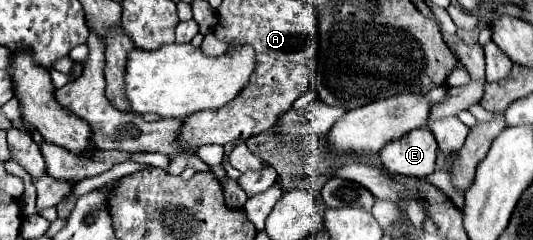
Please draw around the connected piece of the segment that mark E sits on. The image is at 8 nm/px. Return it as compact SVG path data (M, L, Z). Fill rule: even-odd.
M416 128L400 140L388 142L380 152L380 160L392 174L426 178L436 170L436 154L438 144L434 134L426 128Z

